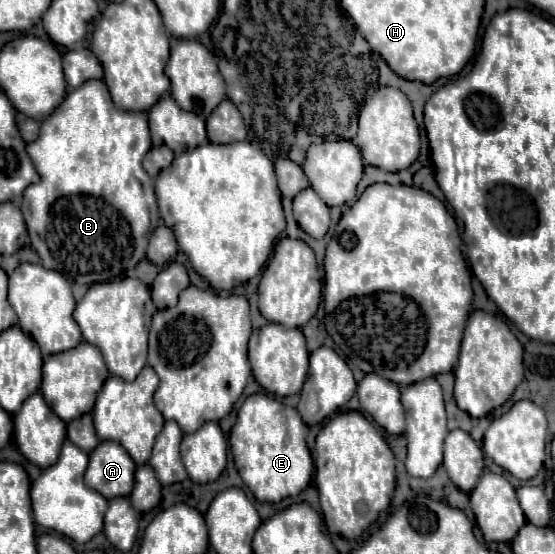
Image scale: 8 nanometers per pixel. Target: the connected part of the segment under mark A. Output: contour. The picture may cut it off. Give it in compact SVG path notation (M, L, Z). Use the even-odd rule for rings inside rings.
M100 442L90 452L84 482L108 500L116 496L130 496L134 470L134 460L126 454L126 450L122 450L122 446L118 446L118 442Z

